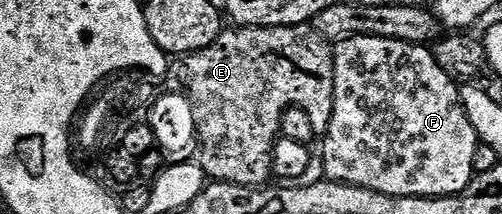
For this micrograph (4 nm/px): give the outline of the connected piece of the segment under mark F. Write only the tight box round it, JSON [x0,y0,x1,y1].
[324,35,482,197]

